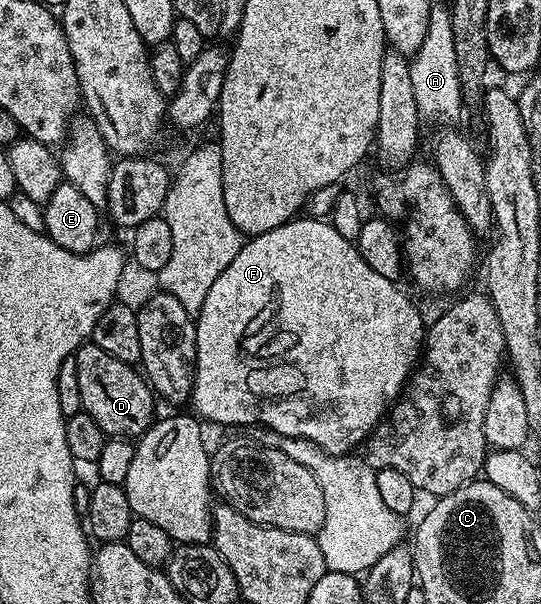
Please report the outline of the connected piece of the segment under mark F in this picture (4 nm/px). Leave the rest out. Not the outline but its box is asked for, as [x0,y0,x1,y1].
[189,218,424,456]

